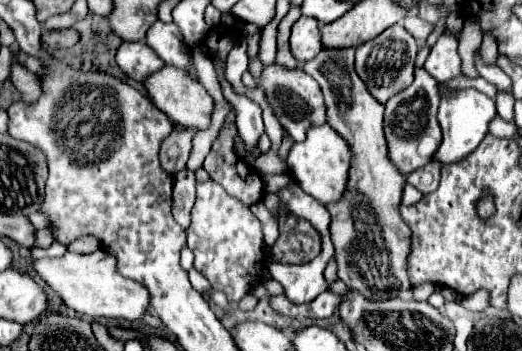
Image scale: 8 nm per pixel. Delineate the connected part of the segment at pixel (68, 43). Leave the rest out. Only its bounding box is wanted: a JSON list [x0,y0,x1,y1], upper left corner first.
[43,28,81,48]

